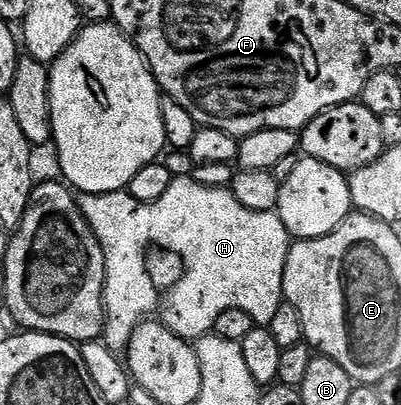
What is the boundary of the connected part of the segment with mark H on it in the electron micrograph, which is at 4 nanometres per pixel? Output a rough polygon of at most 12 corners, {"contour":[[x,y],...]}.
{"contour":[[173,178],[153,203],[81,194],[104,333],[195,341],[266,325],[290,246],[276,211]]}

